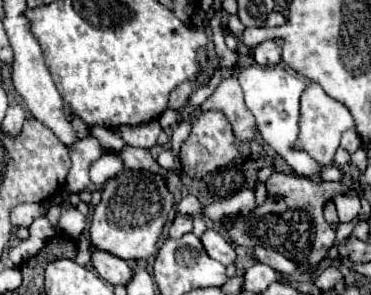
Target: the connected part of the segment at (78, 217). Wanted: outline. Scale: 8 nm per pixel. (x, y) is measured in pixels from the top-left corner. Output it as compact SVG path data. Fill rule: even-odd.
M77 207L67 209L59 219L59 229L65 235L69 235L71 239L79 239L79 235L85 231L85 227L87 227L87 219Z

